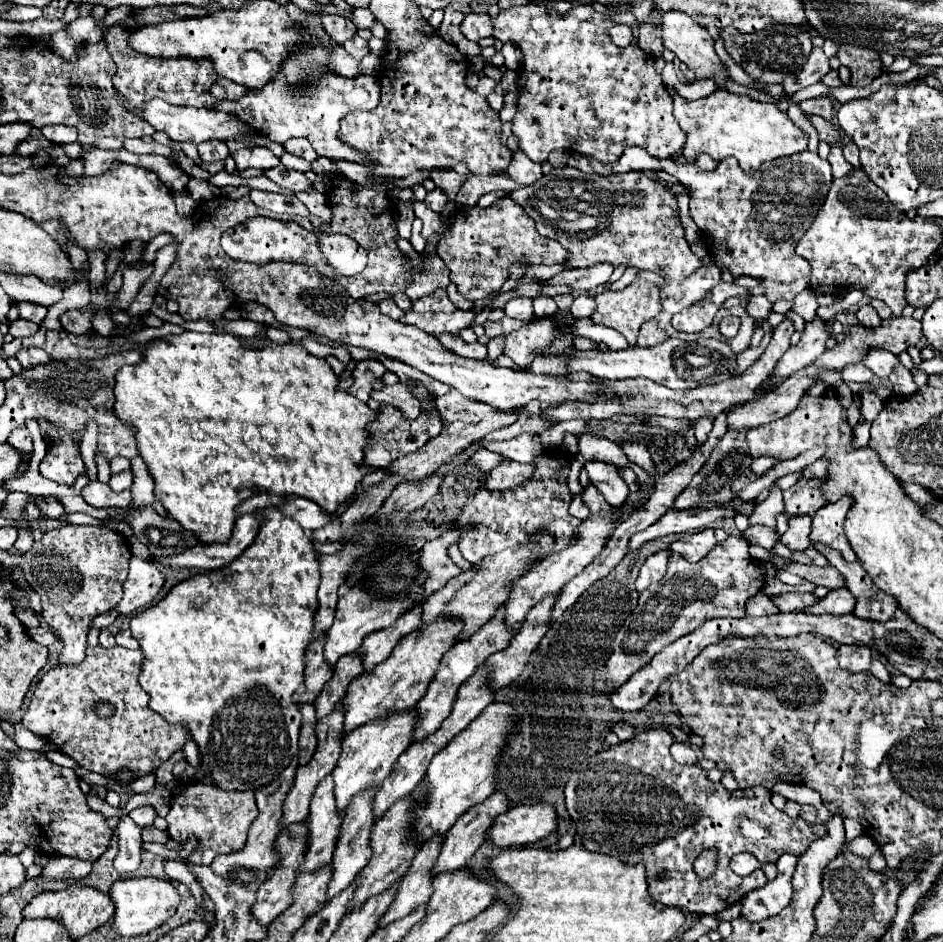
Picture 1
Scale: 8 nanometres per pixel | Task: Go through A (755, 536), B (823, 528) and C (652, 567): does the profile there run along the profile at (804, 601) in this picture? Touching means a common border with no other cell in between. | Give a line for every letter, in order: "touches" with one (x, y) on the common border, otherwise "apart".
A: apart
B: apart
C: apart

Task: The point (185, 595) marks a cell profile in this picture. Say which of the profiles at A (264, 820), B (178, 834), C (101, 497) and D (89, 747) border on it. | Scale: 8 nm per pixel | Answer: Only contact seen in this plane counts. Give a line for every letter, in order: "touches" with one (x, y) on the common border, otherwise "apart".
A: touches (278, 776)
B: touches (232, 790)
C: apart
D: touches (148, 699)

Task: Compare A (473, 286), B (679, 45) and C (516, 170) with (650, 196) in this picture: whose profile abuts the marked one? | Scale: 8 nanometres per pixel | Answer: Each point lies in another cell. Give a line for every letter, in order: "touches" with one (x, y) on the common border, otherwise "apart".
A: touches (536, 226)
B: apart
C: touches (532, 182)

